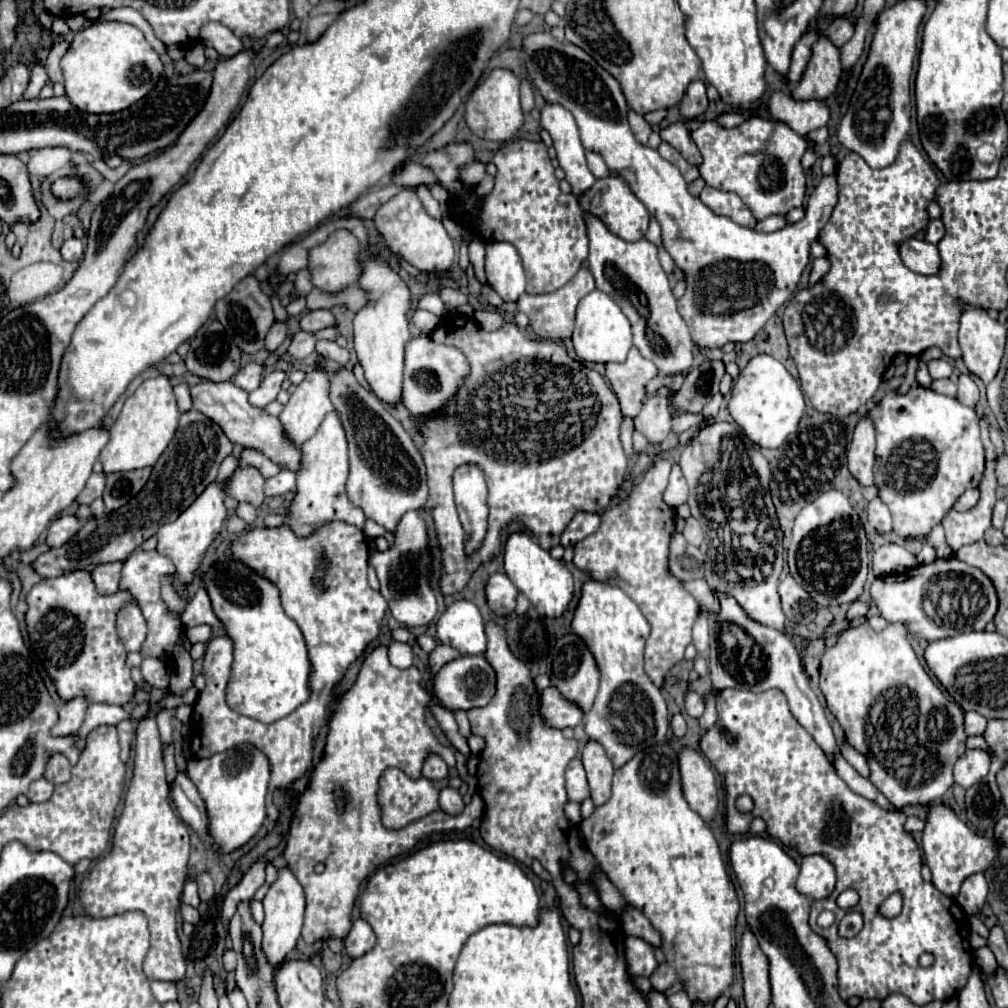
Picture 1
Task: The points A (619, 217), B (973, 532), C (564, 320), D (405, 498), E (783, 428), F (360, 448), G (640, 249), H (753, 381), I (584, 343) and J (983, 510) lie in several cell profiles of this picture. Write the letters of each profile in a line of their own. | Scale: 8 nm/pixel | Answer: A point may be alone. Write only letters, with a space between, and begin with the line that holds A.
A
B J
C
D F
E H
G
I

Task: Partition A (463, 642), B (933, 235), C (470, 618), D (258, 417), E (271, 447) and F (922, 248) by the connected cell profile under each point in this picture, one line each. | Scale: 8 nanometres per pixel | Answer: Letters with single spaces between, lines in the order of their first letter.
A C
B
D E
F

